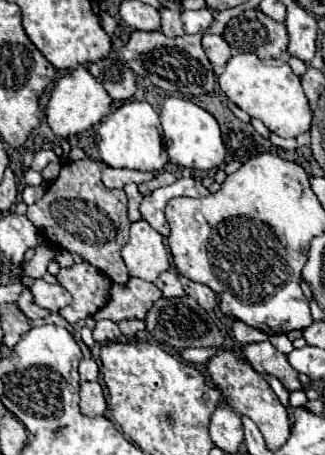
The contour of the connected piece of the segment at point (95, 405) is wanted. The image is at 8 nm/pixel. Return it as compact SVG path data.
M84 382L80 386L80 410L86 416L98 416L106 412L106 400L98 382Z

